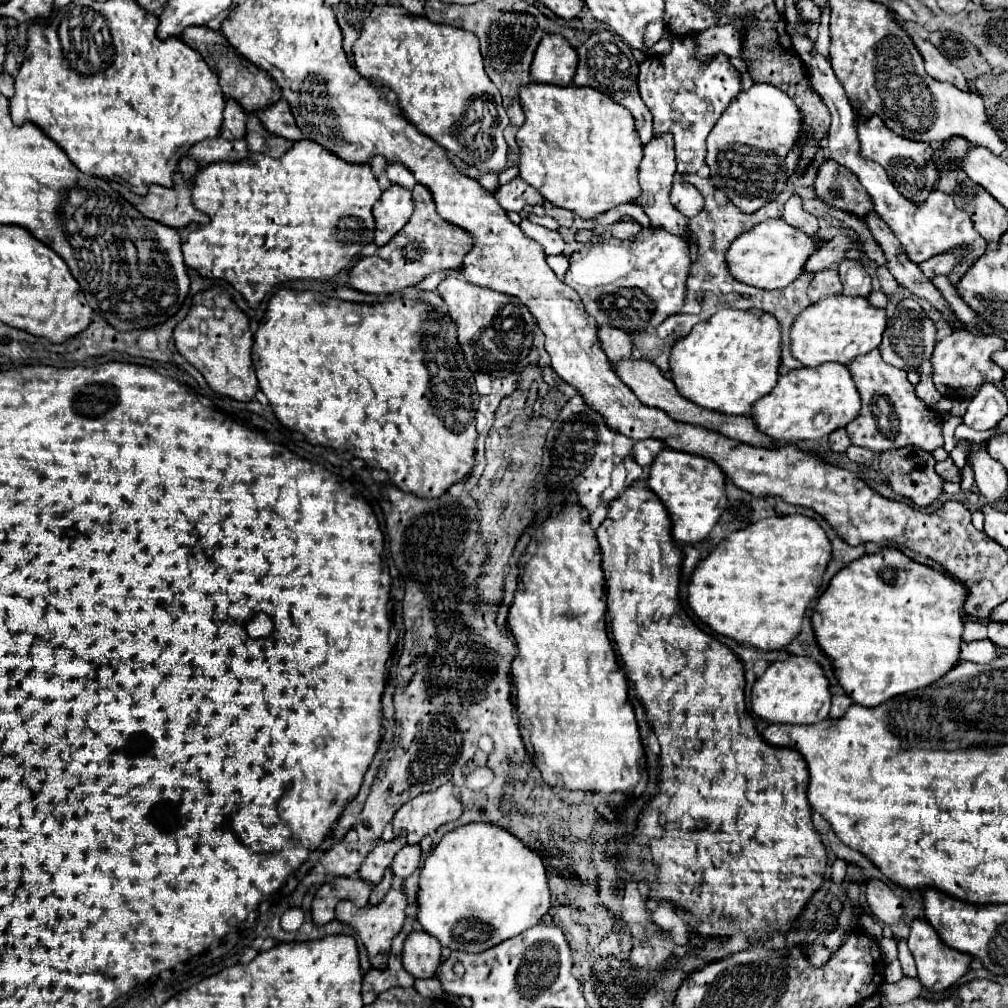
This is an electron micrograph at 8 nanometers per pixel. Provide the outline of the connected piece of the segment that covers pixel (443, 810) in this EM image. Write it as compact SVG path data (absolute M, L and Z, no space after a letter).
M447 782L433 792L419 794L399 808L393 818L393 830L405 832L407 844L421 842L423 836L433 834L439 826L453 822L461 816L463 804L453 792L453 784Z

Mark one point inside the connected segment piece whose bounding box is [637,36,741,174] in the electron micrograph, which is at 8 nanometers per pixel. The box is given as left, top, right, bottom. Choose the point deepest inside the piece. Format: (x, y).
(686, 96)

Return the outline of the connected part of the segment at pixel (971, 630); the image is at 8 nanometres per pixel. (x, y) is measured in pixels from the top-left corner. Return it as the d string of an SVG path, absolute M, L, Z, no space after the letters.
M967 620L965 622L965 632L963 632L965 640L981 640L987 636L987 626L981 620Z

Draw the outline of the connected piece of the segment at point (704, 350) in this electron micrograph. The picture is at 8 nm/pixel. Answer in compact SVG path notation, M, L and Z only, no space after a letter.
M723 308L707 322L697 324L687 336L675 342L671 350L671 376L681 394L701 408L721 414L749 414L759 398L769 394L779 378L781 364L781 324L769 312Z

